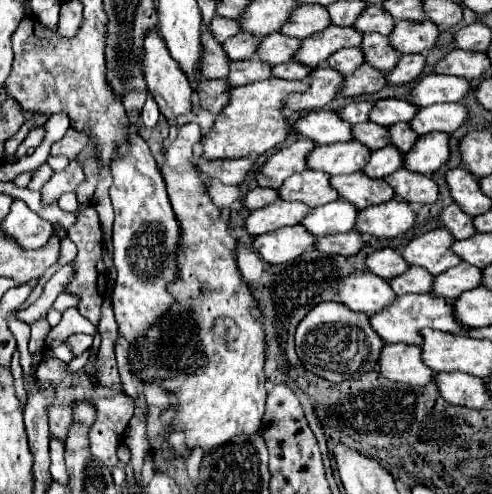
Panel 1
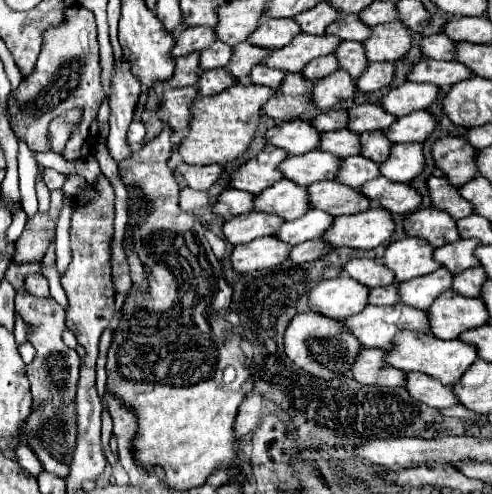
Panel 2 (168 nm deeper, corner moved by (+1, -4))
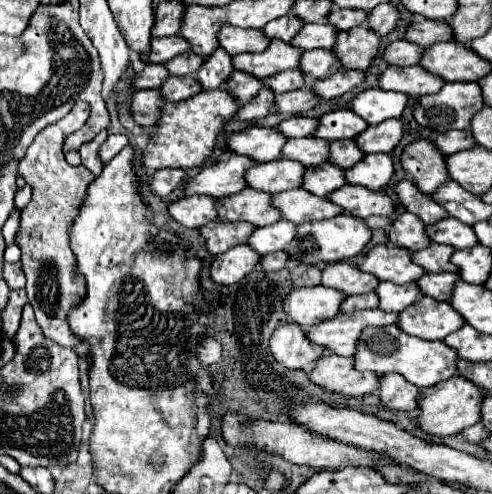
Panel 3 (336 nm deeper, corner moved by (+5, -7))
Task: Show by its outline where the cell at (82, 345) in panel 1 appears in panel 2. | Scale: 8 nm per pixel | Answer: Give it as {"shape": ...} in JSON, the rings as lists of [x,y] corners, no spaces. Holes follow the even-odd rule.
{"shape":[[[36,262],[36,264],[24,264],[24,266],[10,264],[6,272],[6,280],[10,280],[10,284],[14,284],[16,288],[16,310],[24,318],[24,322],[30,326],[32,332],[28,334],[28,340],[36,348],[36,356],[28,364],[28,378],[34,390],[32,392],[34,402],[32,402],[30,420],[26,420],[26,432],[22,432],[20,442],[28,444],[34,450],[34,454],[38,456],[46,472],[66,478],[70,470],[70,460],[74,456],[74,444],[78,434],[76,420],[74,420],[74,396],[76,396],[76,384],[80,378],[80,358],[76,350],[68,348],[62,342],[62,330],[66,322],[64,308],[56,300],[46,300],[46,298],[42,300],[22,292],[26,274],[34,274],[42,270],[44,270],[44,264]]]}

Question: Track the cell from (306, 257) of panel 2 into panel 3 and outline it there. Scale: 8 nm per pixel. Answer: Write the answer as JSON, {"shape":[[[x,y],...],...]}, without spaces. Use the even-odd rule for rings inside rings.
{"shape":[[[276,251],[276,253],[270,253],[270,255],[264,255],[262,257],[262,269],[264,271],[280,271],[280,269],[284,269],[286,267],[286,263],[288,263],[288,253],[286,251]]]}

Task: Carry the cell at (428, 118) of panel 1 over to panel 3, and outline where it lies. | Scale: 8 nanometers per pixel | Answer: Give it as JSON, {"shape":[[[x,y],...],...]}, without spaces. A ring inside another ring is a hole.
{"shape":[[[388,119],[378,125],[370,125],[364,131],[364,135],[356,137],[356,143],[366,153],[392,153],[394,147],[402,141],[402,135],[404,135],[404,121]]]}

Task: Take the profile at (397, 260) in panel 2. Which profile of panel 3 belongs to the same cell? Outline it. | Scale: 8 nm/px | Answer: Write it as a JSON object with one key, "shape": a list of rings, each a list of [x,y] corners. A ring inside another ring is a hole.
{"shape":[[[396,245],[372,247],[360,263],[360,269],[376,275],[380,281],[390,281],[396,285],[416,283],[416,279],[420,279],[426,273],[420,265],[412,261],[412,253],[408,249]]]}

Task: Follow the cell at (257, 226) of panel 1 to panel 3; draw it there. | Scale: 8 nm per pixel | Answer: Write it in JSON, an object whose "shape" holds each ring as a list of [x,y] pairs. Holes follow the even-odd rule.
{"shape":[[[214,221],[214,223],[206,223],[204,227],[200,227],[200,235],[206,241],[206,247],[212,255],[224,253],[236,245],[242,245],[250,239],[250,235],[254,233],[256,225],[246,223],[246,221]]]}

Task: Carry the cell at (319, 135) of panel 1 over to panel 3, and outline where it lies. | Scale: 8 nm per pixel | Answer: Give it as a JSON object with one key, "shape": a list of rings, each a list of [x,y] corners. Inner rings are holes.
{"shape":[[[248,127],[242,133],[228,135],[230,151],[238,155],[248,155],[258,163],[280,159],[286,141],[288,139],[284,137],[284,133],[272,127]]]}

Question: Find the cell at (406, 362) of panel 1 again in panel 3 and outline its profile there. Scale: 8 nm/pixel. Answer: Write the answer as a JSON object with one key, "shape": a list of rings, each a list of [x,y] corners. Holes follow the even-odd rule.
{"shape":[[[334,353],[324,355],[308,373],[312,383],[342,395],[376,393],[380,377],[374,373],[360,373],[354,369],[354,357],[340,357]]]}

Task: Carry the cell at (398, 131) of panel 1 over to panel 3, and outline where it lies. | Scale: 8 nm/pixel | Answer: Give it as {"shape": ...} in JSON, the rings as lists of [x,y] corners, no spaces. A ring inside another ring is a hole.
{"shape":[[[340,139],[330,143],[330,163],[338,163],[342,169],[350,169],[360,163],[366,153],[358,147],[356,139]]]}

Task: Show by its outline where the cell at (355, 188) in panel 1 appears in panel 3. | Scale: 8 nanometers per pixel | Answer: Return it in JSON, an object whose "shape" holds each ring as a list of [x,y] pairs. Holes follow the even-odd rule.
{"shape":[[[306,189],[282,191],[274,195],[274,207],[278,207],[284,219],[292,223],[308,223],[314,219],[330,219],[338,213],[344,213],[342,207],[332,203],[326,197],[318,197]]]}

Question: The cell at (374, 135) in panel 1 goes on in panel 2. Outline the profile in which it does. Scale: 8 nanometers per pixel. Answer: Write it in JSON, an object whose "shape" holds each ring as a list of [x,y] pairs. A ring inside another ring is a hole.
{"shape":[[[342,128],[338,132],[324,132],[324,134],[320,134],[318,150],[328,152],[328,154],[338,156],[338,158],[360,154],[358,134],[354,134],[354,132],[346,130],[346,128]]]}

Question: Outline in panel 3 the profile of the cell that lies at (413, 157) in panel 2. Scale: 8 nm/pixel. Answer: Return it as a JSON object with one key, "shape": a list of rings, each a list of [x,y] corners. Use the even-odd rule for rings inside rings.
{"shape":[[[372,153],[358,163],[358,167],[352,167],[346,171],[346,181],[350,185],[364,185],[368,189],[382,189],[388,185],[388,181],[394,177],[394,161],[388,153]]]}

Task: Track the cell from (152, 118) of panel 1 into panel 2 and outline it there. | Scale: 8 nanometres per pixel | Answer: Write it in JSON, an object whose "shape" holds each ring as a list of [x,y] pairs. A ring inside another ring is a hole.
{"shape":[[[132,122],[126,138],[130,140],[130,146],[140,146],[142,140],[144,140],[144,124],[142,122]]]}

